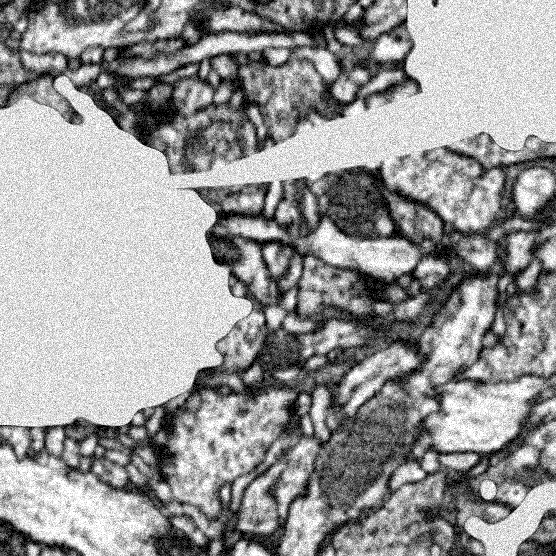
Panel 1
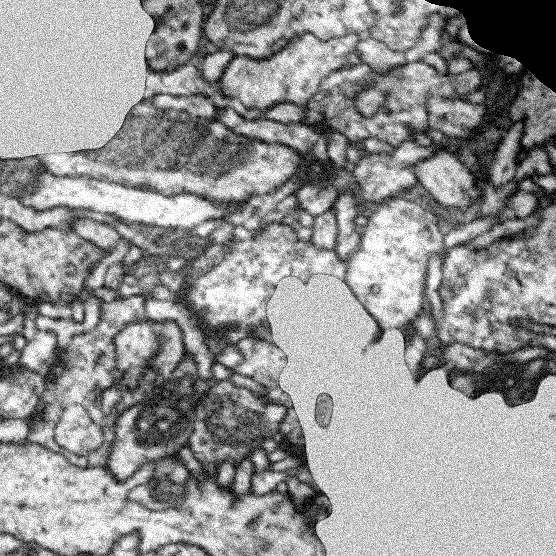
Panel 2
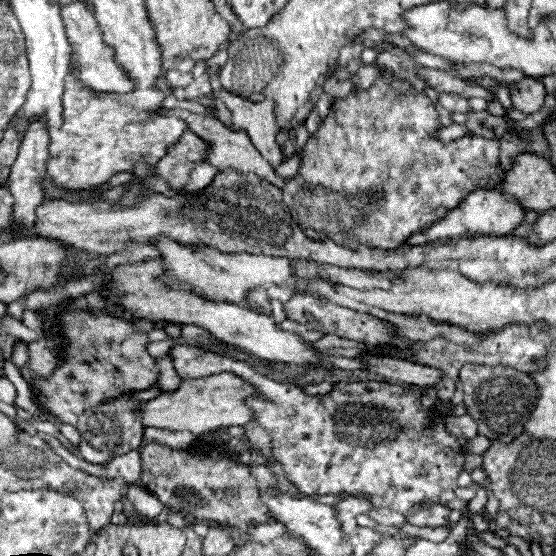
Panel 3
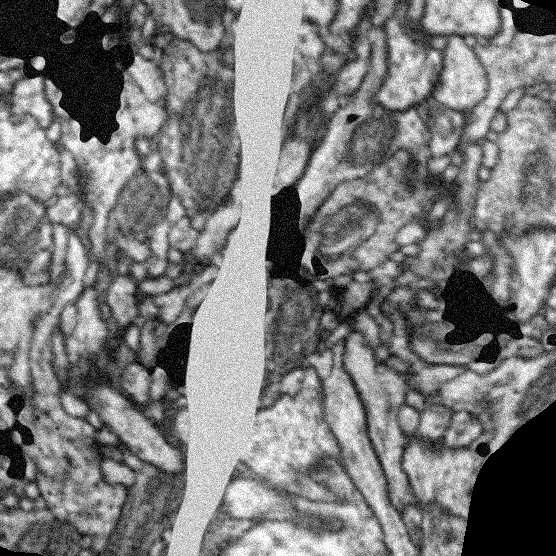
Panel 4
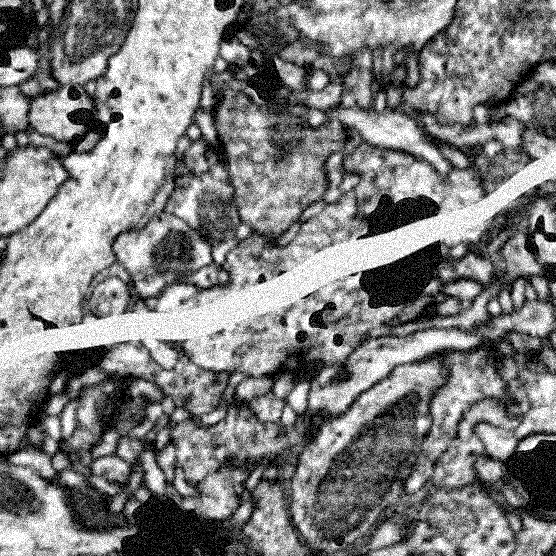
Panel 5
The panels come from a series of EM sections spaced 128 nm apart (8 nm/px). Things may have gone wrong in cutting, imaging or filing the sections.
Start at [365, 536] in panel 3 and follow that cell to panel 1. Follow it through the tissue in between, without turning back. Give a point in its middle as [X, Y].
[244, 555]

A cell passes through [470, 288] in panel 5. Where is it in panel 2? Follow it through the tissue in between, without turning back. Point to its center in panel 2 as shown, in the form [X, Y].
[313, 199]

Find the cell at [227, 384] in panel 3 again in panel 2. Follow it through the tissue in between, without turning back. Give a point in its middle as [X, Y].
[294, 73]

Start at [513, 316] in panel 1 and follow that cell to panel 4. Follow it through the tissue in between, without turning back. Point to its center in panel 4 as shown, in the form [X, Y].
[65, 451]

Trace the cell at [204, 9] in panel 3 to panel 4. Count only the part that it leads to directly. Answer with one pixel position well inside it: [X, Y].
[454, 479]

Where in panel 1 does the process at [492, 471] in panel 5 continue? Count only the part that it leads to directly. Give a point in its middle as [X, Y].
[462, 463]

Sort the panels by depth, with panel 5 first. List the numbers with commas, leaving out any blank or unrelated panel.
5, 2, 1, 4, 3

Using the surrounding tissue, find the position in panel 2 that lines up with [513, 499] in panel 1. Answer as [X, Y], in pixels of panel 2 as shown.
[214, 6]

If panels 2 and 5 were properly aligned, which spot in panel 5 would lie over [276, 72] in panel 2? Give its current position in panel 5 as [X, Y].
[520, 416]

